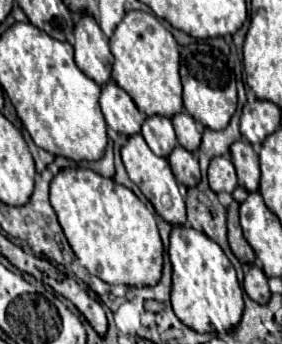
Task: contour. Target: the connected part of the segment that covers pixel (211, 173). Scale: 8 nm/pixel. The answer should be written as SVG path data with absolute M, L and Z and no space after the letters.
M217 156L211 160L209 164L209 170L207 170L207 176L209 176L209 186L213 192L227 192L231 194L237 186L237 176L235 176L235 168L233 168L233 162L225 156Z

